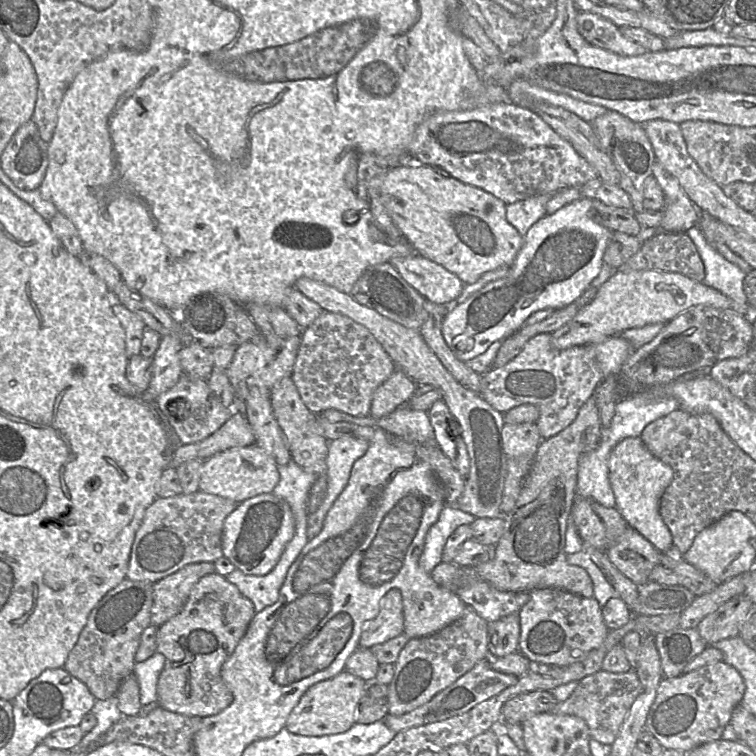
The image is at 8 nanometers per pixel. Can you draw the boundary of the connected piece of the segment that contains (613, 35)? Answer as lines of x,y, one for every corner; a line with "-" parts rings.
578,11
576,23
579,34
593,46
621,56
639,56
647,52
645,47
623,36
617,25
600,15

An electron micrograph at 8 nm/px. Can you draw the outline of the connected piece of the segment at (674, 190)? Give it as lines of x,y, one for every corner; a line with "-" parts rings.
657,161
652,166
652,175
665,197
661,210
663,214
661,231
686,232
691,227
697,226
700,211
685,194
678,180

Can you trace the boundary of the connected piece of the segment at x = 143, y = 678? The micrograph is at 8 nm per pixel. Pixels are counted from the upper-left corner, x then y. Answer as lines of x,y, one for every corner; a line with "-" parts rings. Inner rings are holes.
158,652
145,661
134,665
132,674
139,684
140,703
142,706
158,701
157,682
164,665
165,657

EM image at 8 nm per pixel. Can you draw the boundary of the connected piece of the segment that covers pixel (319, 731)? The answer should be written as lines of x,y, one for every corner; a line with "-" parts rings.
343,670
336,676
317,682
307,689
287,718
285,728
302,736
325,736
347,731
356,723
358,704
367,682

